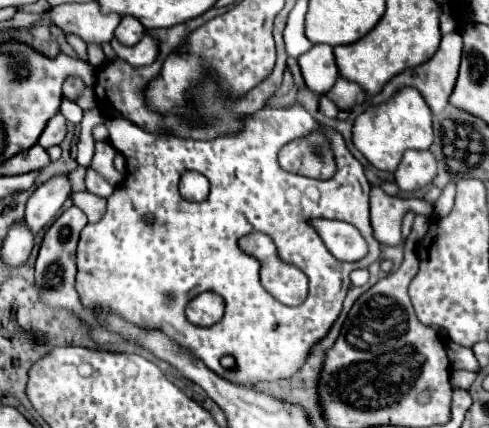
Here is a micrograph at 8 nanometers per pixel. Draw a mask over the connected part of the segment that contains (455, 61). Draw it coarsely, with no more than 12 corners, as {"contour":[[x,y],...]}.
{"contour":[[460,30],[444,34],[428,62],[408,68],[382,90],[416,86],[434,116],[444,110],[462,56]]}

